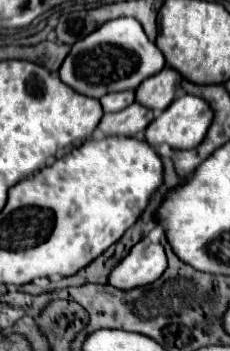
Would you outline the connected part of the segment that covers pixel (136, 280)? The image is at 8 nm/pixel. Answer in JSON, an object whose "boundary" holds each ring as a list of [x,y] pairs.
{"boundary":[[[144,237],[110,273],[108,283],[124,289],[140,287],[144,283],[152,283],[154,279],[158,279],[166,267],[168,267],[168,257],[164,247]]]}

